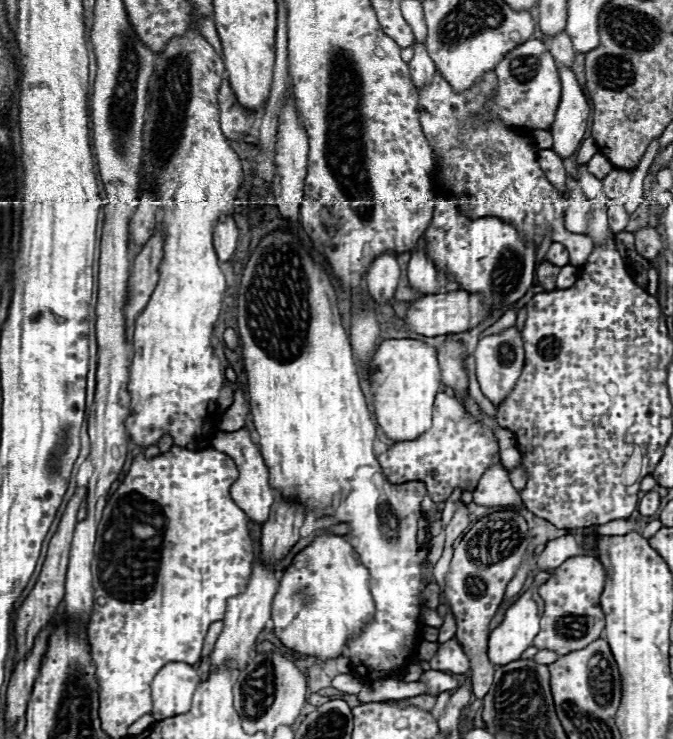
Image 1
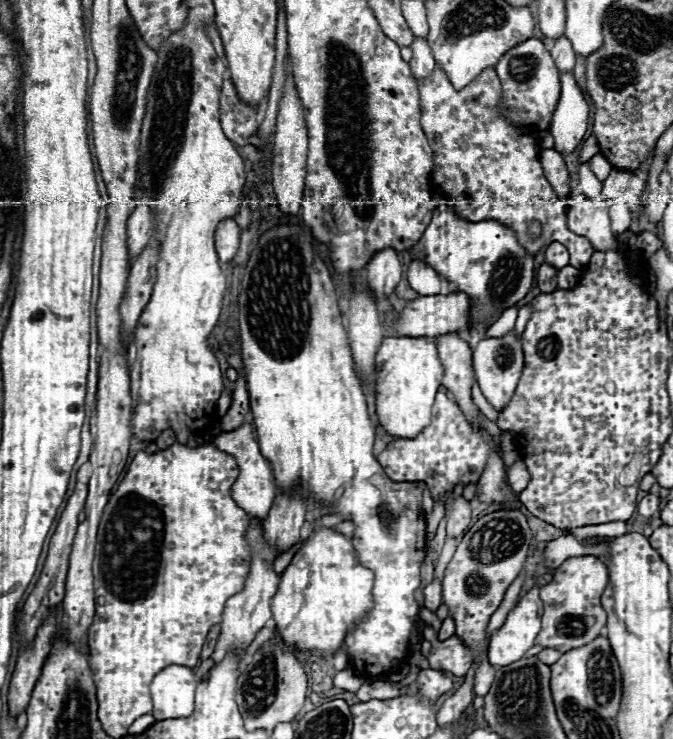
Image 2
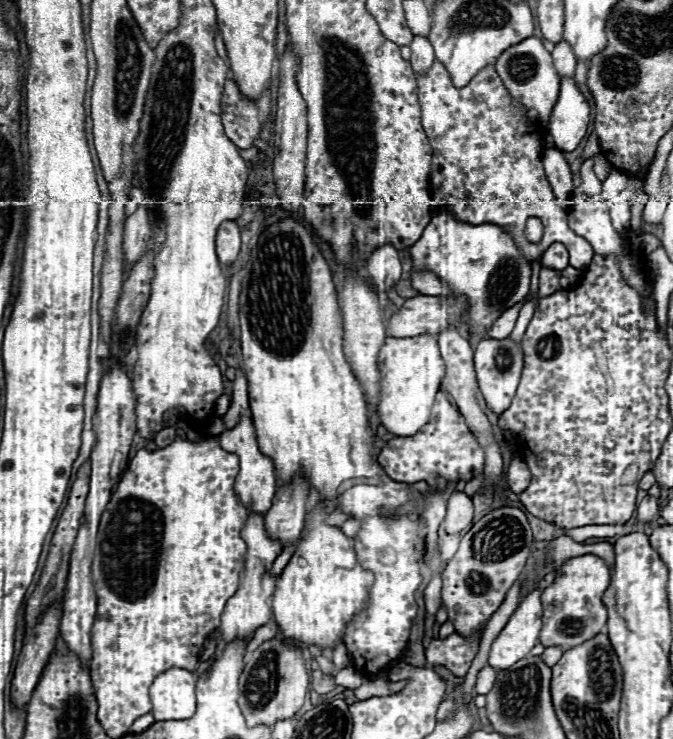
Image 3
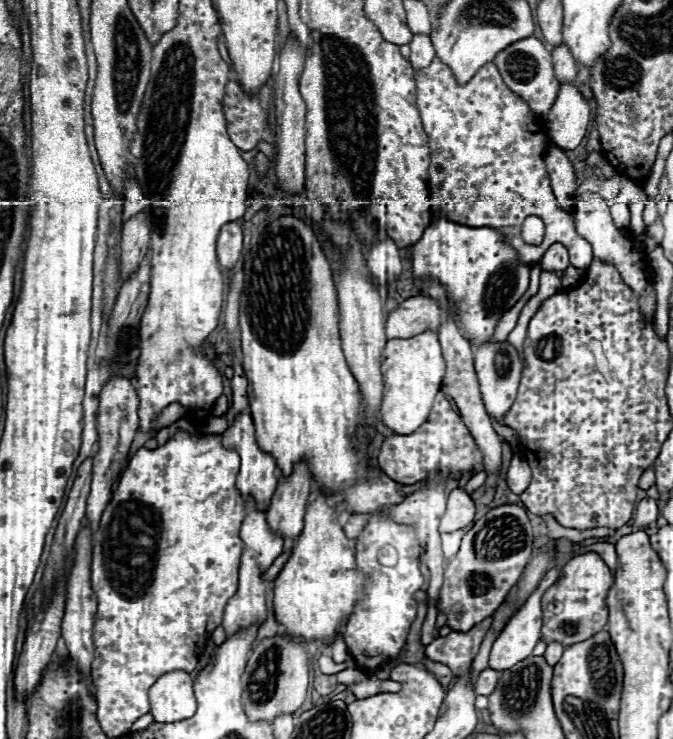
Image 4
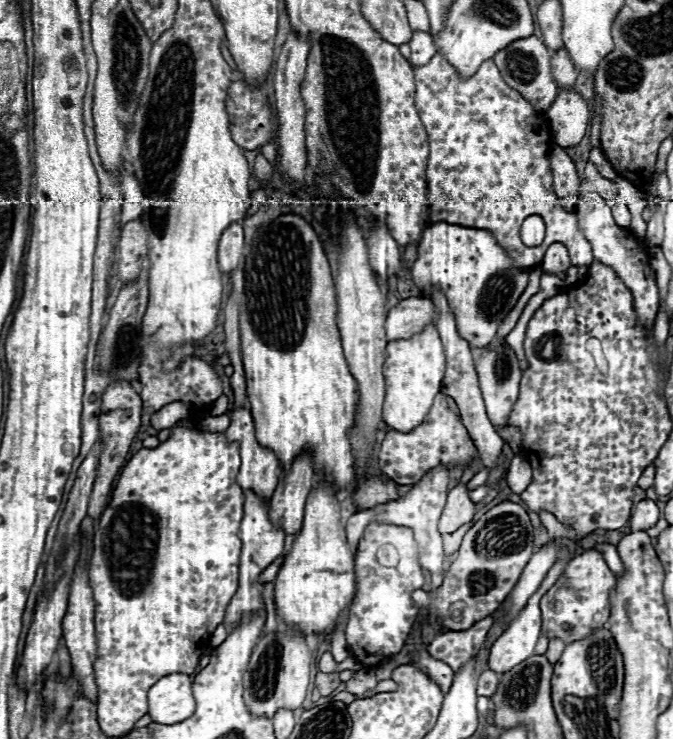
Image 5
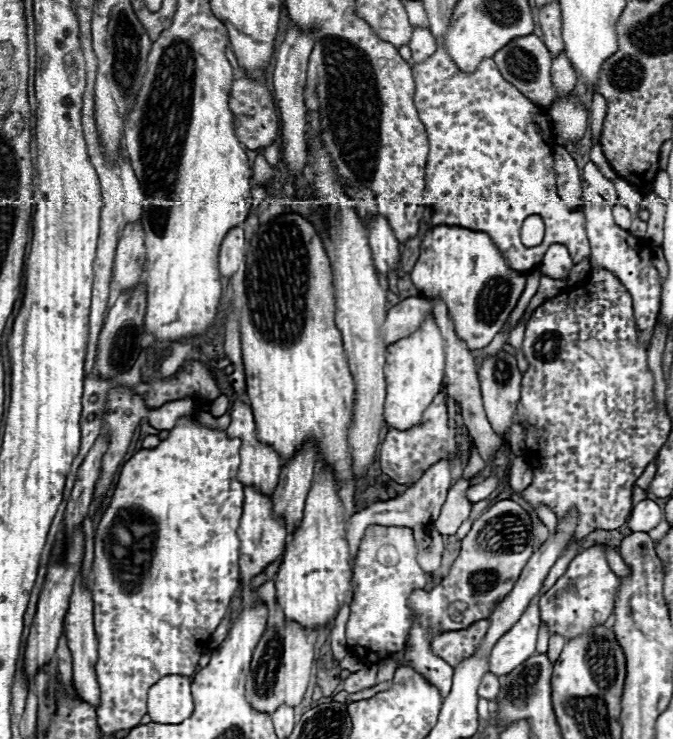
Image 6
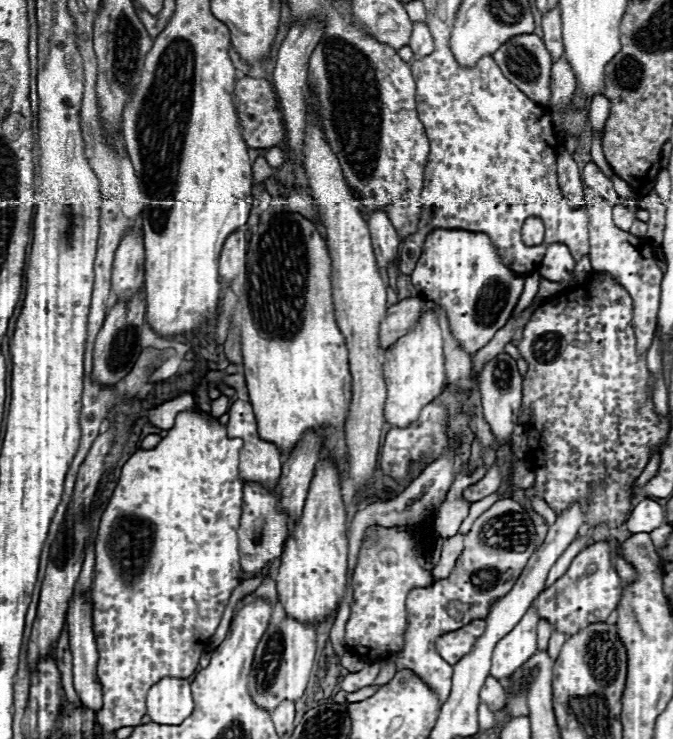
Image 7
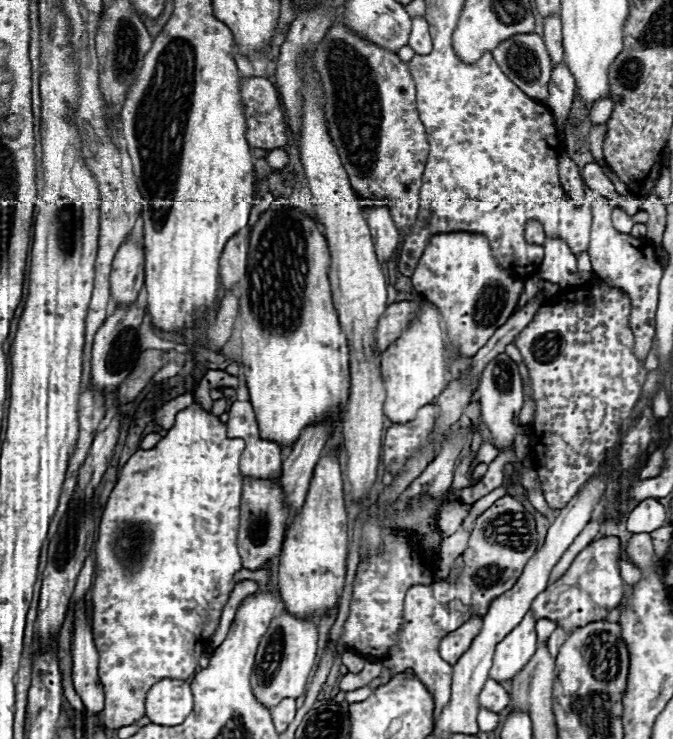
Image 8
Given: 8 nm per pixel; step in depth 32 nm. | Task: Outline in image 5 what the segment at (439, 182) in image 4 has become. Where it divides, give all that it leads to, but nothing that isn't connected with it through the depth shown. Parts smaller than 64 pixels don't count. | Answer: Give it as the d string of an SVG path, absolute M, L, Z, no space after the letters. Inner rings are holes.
M436 52L428 64L414 66L416 78L416 108L426 126L430 142L430 158L426 168L426 202L428 202L428 224L448 222L466 228L488 230L496 242L508 252L516 268L532 268L540 264L546 248L554 242L562 242L572 258L574 266L592 264L592 248L580 230L578 214L562 206L554 194L554 180L550 170L550 148L554 146L550 136L548 116L534 110L534 106L510 88L500 76L494 60L482 62L482 66L470 78L462 78L456 68ZM538 214L546 222L546 238L540 246L524 246L520 240L520 226L526 216Z

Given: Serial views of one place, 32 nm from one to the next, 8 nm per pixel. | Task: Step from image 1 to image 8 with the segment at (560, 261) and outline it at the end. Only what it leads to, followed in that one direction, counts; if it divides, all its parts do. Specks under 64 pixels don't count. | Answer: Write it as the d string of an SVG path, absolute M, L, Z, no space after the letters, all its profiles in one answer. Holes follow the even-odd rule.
M560 238L544 240L544 260L538 268L538 276L540 280L558 284L562 288L582 284L576 268L576 256L572 254L570 246Z

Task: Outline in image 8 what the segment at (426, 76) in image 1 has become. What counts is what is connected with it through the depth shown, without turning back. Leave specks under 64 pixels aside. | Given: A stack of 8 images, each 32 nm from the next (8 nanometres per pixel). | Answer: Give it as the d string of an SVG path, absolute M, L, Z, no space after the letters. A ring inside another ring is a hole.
M420 16L412 18L412 34L410 34L408 46L416 54L430 54L430 50L432 50L432 38L430 38L430 32L428 32L428 24Z

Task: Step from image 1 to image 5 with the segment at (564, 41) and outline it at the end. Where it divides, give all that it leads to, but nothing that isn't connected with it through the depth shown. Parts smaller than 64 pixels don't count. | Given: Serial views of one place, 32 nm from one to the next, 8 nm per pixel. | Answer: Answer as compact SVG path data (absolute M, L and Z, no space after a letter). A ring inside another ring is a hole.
M558 50L552 58L552 76L554 76L554 82L558 84L558 90L566 90L566 88L572 88L574 82L576 82L576 68L574 64L570 62L570 56L566 54L566 50Z

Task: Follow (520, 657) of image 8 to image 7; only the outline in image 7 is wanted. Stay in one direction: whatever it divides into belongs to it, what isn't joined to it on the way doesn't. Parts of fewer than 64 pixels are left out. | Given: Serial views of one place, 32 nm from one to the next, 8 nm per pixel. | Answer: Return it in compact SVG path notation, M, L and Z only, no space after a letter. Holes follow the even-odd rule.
M530 608L524 614L522 622L518 622L518 626L510 634L506 634L502 642L498 642L492 656L490 676L494 676L496 680L510 678L524 662L528 662L530 656L534 656L538 620L540 618L536 616L536 610Z

